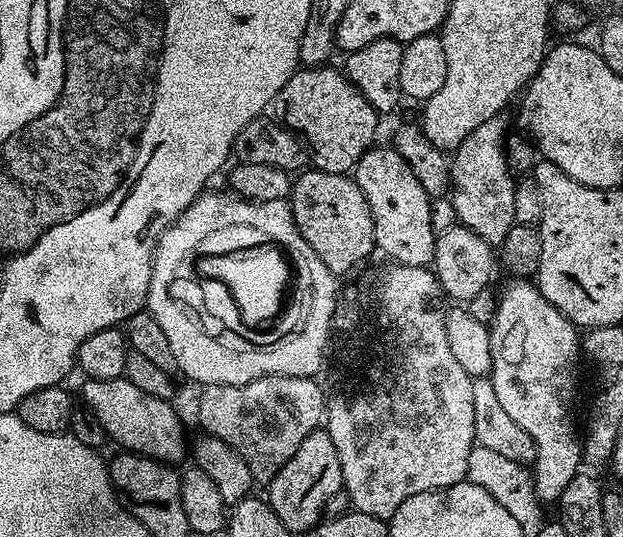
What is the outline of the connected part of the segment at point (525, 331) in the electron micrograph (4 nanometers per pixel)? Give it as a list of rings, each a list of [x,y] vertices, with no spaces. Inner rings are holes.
[[[514,279],[511,282],[502,297],[500,293],[497,298],[494,318],[488,323],[492,343],[489,379],[492,387],[496,387],[496,399],[500,399],[504,411],[515,421],[516,427],[524,427],[534,441],[532,476],[536,491],[539,495],[557,495],[564,491],[564,487],[568,487],[568,483],[572,483],[584,461],[580,433],[574,430],[574,421],[570,418],[570,400],[574,397],[574,384],[578,381],[580,329],[560,310],[552,307],[548,299],[544,299],[537,284],[526,279]]]

